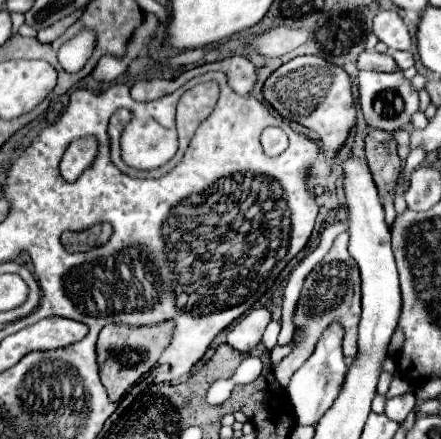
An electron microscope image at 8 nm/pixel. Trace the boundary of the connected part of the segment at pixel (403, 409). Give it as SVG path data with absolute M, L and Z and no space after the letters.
M402 394L402 396L396 396L396 398L390 398L386 400L386 410L384 414L394 420L394 422L404 422L406 416L410 412L414 412L416 408L416 396L414 394Z

